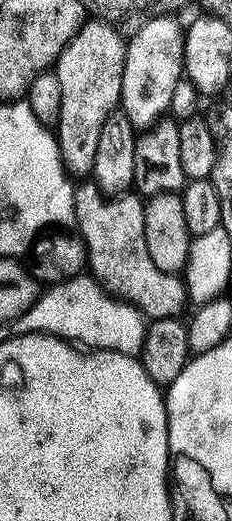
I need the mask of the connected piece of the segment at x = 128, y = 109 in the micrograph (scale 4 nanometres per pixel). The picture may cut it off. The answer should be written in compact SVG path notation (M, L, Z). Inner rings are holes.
M176 16L148 21L128 38L121 84L120 112L133 124L134 130L149 129L169 113L171 95L183 80L185 71L185 29Z

